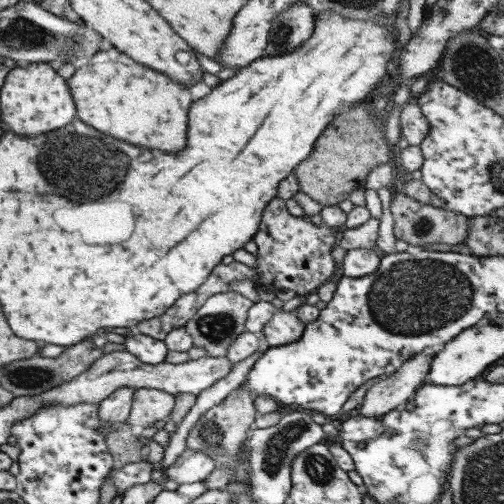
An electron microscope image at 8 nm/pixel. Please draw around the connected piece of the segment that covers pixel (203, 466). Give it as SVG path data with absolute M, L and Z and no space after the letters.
M187 448L174 461L174 465L166 470L166 476L168 476L168 480L179 485L192 484L208 479L214 470L214 462L210 460L208 454L194 452Z

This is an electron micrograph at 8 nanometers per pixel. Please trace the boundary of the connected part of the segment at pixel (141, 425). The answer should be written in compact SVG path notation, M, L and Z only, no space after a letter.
M135 390L131 411L126 422L138 431L154 426L157 420L168 419L175 407L175 396L163 390Z

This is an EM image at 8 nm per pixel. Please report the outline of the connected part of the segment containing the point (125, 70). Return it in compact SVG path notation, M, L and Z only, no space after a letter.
M114 47L98 51L87 61L77 64L74 74L67 80L68 90L77 108L76 118L100 132L112 134L114 138L126 140L130 144L144 148L158 148L166 152L178 152L186 146L186 124L188 124L186 112L193 101L188 86L172 82L166 75L137 63Z

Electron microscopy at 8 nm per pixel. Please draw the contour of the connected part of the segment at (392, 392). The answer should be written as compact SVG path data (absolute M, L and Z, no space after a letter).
M422 353L410 357L390 377L368 388L364 401L351 415L378 417L403 407L424 384L432 359L432 355Z

